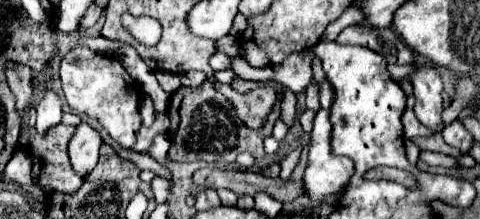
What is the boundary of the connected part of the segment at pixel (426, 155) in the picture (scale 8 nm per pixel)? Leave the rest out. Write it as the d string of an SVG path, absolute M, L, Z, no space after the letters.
M422 151L422 153L420 153L420 159L424 159L428 165L434 165L434 167L446 167L446 169L460 167L460 163L458 163L454 157L448 157L448 155L442 155L442 153Z

